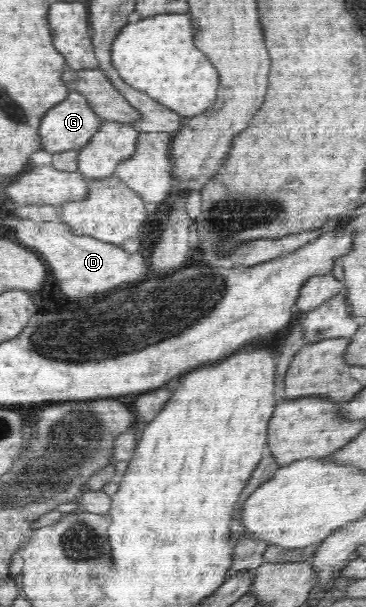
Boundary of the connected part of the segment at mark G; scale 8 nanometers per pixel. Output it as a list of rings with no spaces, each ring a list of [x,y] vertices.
[[[70,91],[65,100],[50,108],[41,118],[38,135],[40,138],[40,149],[54,155],[68,150],[82,149],[98,131],[102,120],[90,107],[88,100],[80,93]]]

